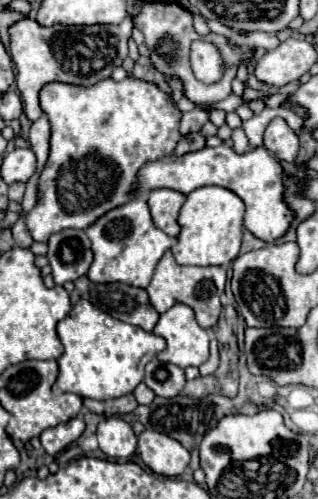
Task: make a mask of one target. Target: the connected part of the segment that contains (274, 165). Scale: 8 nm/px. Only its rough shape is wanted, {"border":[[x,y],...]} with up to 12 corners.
{"border":[[228,143],[146,163],[138,195],[158,187],[188,195],[234,191],[244,227],[280,239],[294,219],[282,167],[264,147]]}

